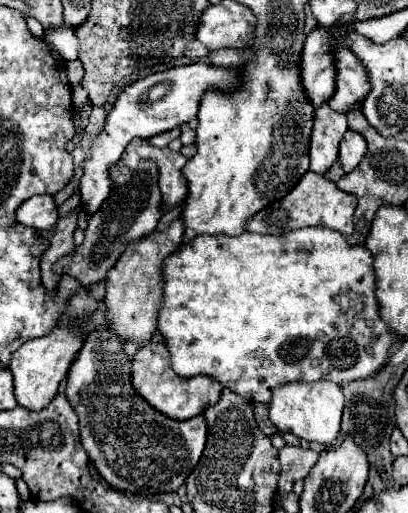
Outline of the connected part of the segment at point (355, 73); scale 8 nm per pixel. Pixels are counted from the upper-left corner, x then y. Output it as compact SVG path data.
M339 44L335 56L337 56L337 90L329 100L329 106L335 112L347 114L355 106L363 104L367 92L371 90L371 80L359 58L349 48Z

